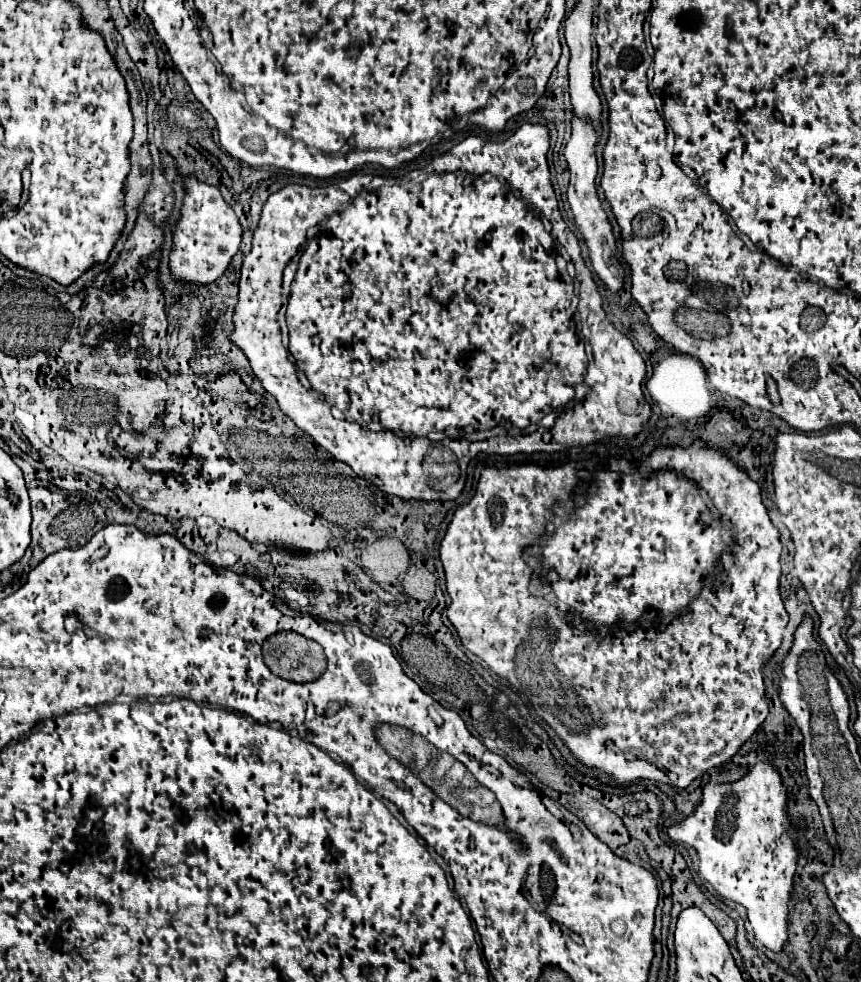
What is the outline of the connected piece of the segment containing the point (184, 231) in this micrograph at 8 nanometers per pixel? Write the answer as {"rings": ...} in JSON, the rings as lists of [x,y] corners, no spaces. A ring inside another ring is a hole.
{"rings":[[[185,178],[185,186],[187,196],[183,200],[181,220],[177,222],[177,232],[173,238],[175,248],[169,256],[169,266],[179,280],[209,284],[227,270],[233,254],[237,252],[241,242],[241,226],[235,212],[221,198],[221,192],[215,186],[197,182],[195,178]]]}

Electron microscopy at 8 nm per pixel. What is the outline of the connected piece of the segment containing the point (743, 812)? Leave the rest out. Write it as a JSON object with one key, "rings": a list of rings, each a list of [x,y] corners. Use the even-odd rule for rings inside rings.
{"rings":[[[759,762],[747,776],[733,784],[707,784],[703,790],[703,800],[695,812],[667,830],[671,840],[689,844],[697,850],[699,878],[709,882],[723,898],[743,904],[747,908],[747,920],[755,932],[755,938],[773,952],[779,952],[787,940],[789,890],[797,860],[797,834],[787,820],[785,802],[787,794],[779,774],[771,764]]]}

